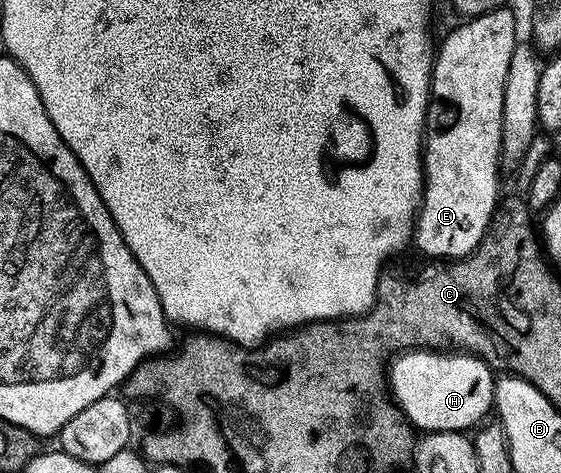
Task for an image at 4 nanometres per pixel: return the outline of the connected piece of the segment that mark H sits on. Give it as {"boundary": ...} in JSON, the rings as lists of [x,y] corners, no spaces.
{"boundary":[[[405,350],[400,354],[394,355],[392,357],[391,363],[393,365],[388,365],[387,368],[387,388],[389,384],[389,388],[393,391],[393,396],[391,395],[391,400],[394,405],[399,409],[401,407],[401,412],[406,416],[408,423],[412,425],[414,429],[420,430],[422,433],[427,432],[465,432],[466,430],[473,430],[478,427],[486,419],[484,417],[488,414],[488,412],[492,413],[494,411],[495,405],[493,403],[493,389],[495,387],[495,372],[494,369],[490,368],[488,364],[485,363],[484,360],[479,356],[471,356],[468,354],[462,354],[457,350],[441,350],[441,351],[433,351],[433,350]]]}

